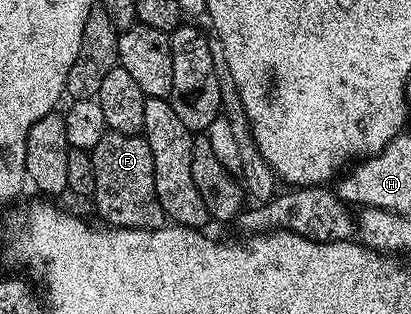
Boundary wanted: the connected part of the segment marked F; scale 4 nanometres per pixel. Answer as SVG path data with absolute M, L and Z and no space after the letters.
M105 130L102 141L92 147L90 154L94 165L94 193L91 198L105 224L134 229L165 226L166 216L154 189L154 157L143 134L123 135Z

